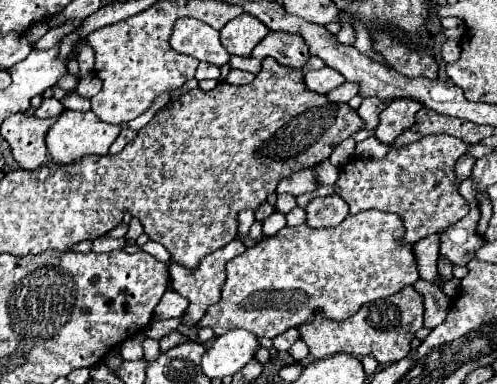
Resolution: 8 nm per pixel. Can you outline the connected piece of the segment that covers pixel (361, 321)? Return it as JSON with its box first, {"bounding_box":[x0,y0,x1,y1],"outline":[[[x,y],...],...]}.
{"bounding_box":[297,285,423,363],"outline":[[[407,285],[405,289],[387,299],[363,305],[353,317],[345,321],[315,317],[311,323],[303,323],[297,329],[301,333],[301,339],[307,343],[309,353],[315,359],[323,359],[335,353],[349,353],[355,357],[371,355],[379,363],[397,363],[409,355],[411,351],[409,345],[415,337],[415,331],[421,327],[423,327],[423,297],[411,285]]]}

